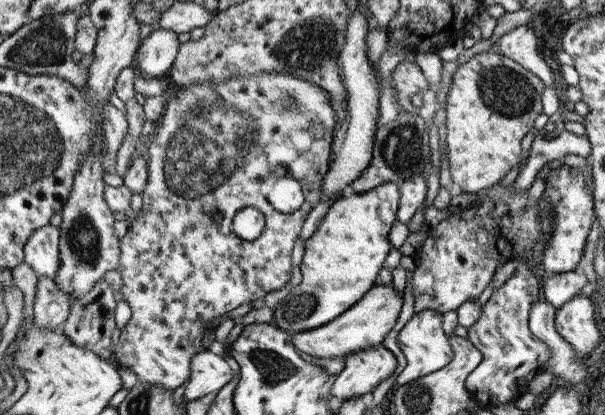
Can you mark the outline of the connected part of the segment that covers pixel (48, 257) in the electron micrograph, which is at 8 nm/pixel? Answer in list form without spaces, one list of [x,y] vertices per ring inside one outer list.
[[[52,224],[37,229],[27,243],[27,263],[40,277],[54,278],[62,267],[61,226]]]

